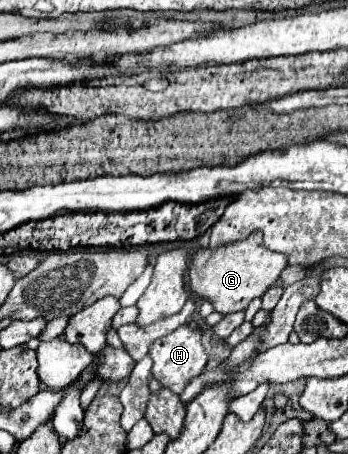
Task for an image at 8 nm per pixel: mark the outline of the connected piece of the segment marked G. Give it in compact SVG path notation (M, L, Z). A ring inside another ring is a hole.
M254 231L250 237L224 245L218 249L200 249L192 255L190 287L200 297L210 299L214 309L222 315L244 311L252 299L262 297L280 277L288 265L288 257L278 251L270 251L262 243L262 231Z

